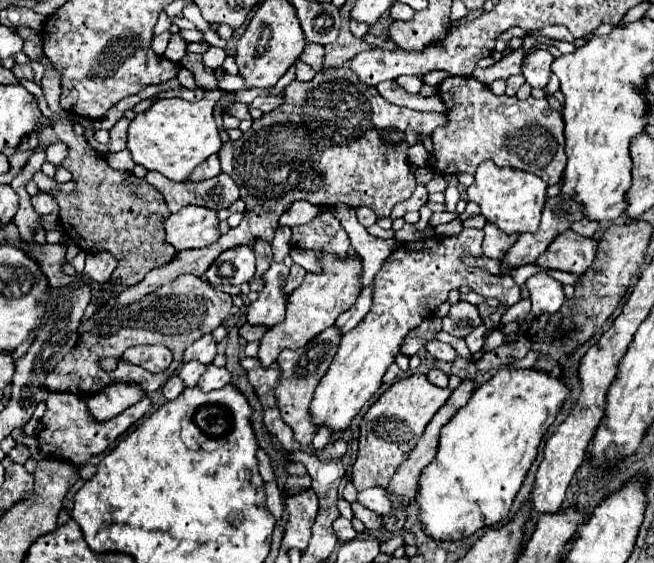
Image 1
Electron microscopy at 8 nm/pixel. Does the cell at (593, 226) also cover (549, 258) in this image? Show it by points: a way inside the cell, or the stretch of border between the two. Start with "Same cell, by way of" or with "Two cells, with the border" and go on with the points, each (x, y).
Two cells, with the border (571, 228), (572, 231), (576, 231), (576, 233), (584, 235), (584, 237), (598, 237)

